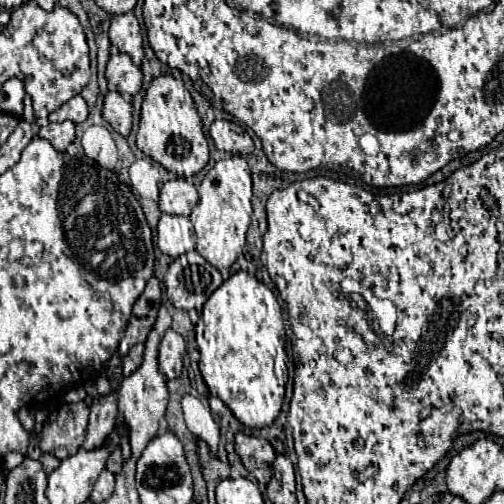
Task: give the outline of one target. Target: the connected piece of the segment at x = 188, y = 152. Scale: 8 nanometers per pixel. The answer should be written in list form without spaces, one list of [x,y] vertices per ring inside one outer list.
[[[162,75],[150,83],[142,103],[136,145],[144,155],[152,157],[178,177],[192,177],[204,169],[210,157],[210,149],[202,131],[202,119],[182,81],[174,79],[172,75]]]

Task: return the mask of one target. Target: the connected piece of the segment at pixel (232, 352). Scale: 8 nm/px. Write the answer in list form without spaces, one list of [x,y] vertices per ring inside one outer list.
[[[246,271],[234,273],[206,301],[200,321],[196,325],[196,341],[200,351],[198,367],[210,393],[220,397],[244,427],[252,427],[252,429],[270,427],[282,409],[285,384],[288,379],[284,321],[282,321],[282,311],[276,301],[276,295],[262,281],[248,275]]]

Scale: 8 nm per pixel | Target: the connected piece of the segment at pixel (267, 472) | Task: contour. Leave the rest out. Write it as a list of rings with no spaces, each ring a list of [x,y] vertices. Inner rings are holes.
[[[236,433],[236,453],[242,459],[242,465],[250,475],[258,479],[258,483],[266,485],[272,475],[272,461],[276,457],[272,445],[258,437],[248,437],[244,433]]]

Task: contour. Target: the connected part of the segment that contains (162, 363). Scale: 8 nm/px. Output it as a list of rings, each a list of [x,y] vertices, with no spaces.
[[[168,329],[162,337],[158,355],[158,367],[166,379],[176,379],[182,373],[184,353],[186,353],[186,343],[182,335],[176,333],[174,329]]]

